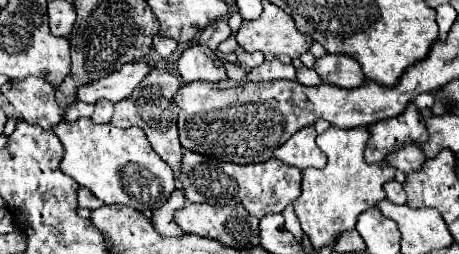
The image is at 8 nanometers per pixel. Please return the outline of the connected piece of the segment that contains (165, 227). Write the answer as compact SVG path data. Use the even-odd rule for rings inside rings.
M175 188L173 196L169 196L169 200L161 208L153 210L153 226L161 236L171 238L171 236L183 236L185 234L173 220L173 212L177 208L181 208L183 204L185 204L185 190Z

